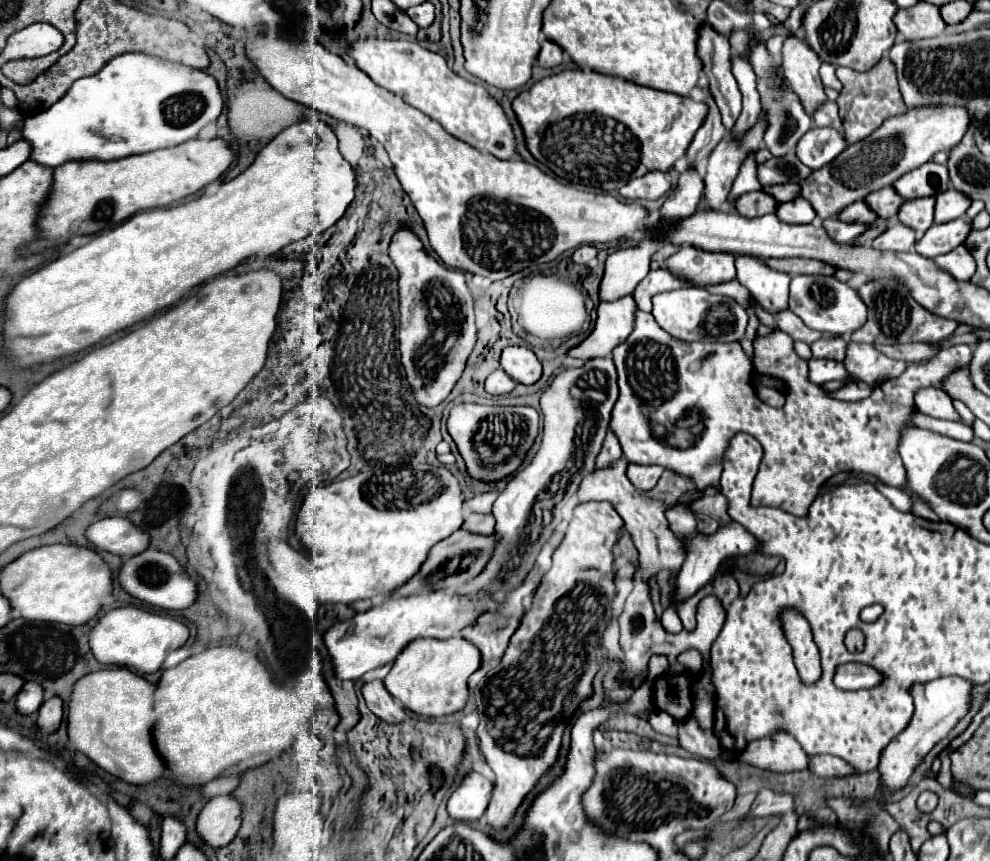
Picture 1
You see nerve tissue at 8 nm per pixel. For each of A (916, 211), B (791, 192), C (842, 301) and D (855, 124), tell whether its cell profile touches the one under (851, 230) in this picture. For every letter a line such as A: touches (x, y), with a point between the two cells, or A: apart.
A: apart
B: apart
C: apart
D: apart

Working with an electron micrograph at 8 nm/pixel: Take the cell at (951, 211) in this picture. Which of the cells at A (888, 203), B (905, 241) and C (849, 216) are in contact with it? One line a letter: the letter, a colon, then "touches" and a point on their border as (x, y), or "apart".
A: apart
B: apart
C: apart

